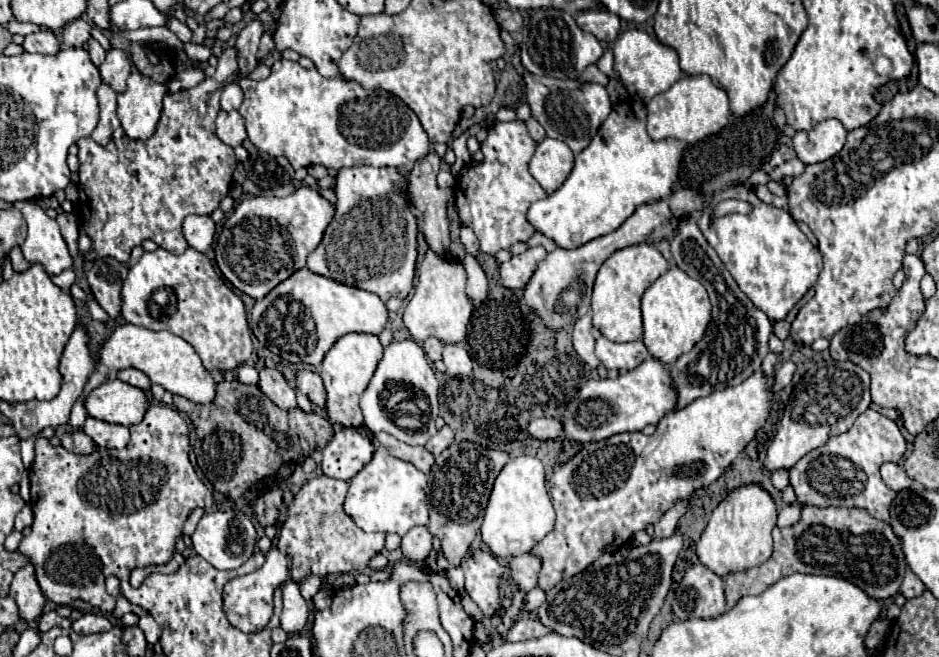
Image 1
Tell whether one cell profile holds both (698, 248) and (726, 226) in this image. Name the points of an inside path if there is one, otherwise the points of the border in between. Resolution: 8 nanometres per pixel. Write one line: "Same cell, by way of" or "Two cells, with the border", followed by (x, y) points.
Two cells, with the border (696, 219), (698, 228), (702, 231), (704, 238), (707, 238), (708, 244), (718, 253), (720, 260), (730, 271), (730, 274)

